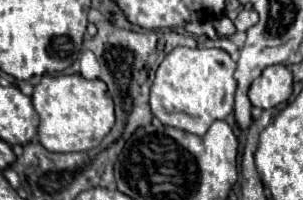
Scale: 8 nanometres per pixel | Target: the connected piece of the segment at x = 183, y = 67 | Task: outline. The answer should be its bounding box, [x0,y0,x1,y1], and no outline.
[151,47,237,135]

